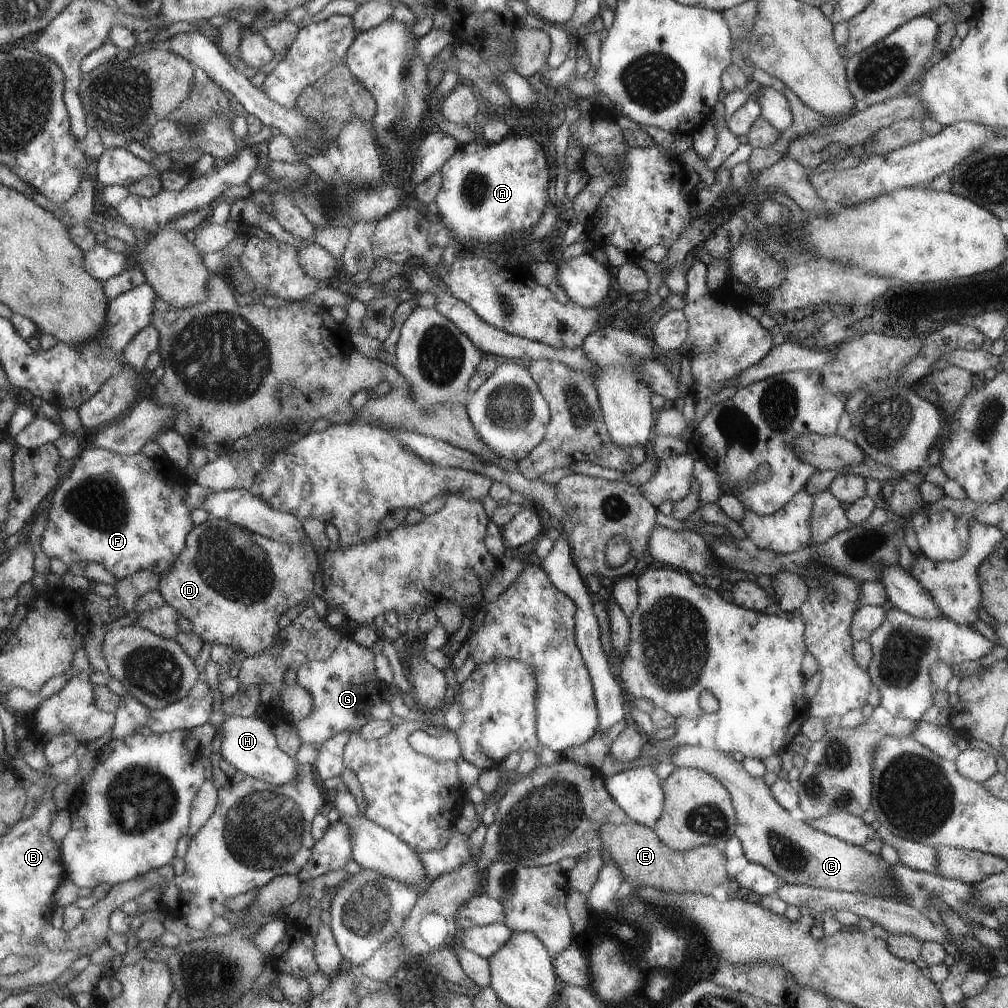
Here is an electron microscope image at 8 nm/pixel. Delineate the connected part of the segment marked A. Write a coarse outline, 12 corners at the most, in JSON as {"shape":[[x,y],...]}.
{"shape":[[529,137],[471,141],[436,198],[453,238],[535,226],[549,170]]}

